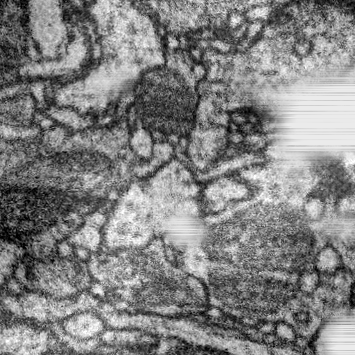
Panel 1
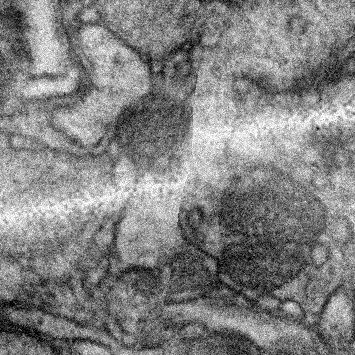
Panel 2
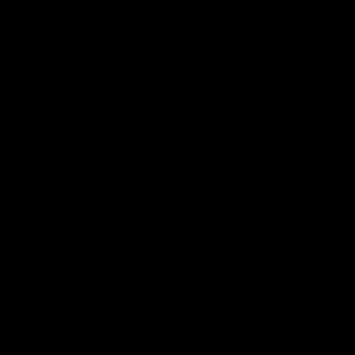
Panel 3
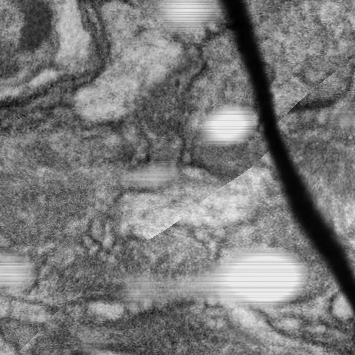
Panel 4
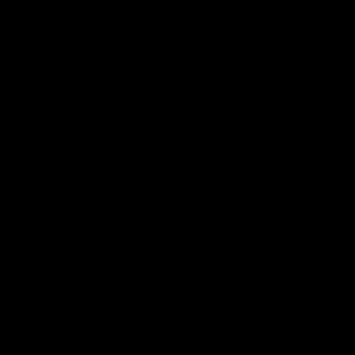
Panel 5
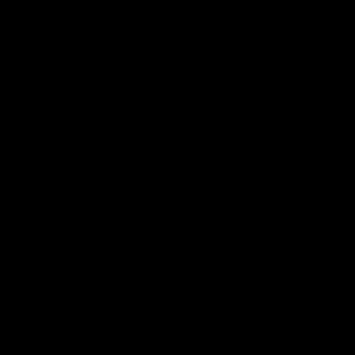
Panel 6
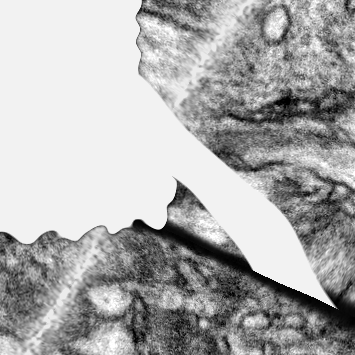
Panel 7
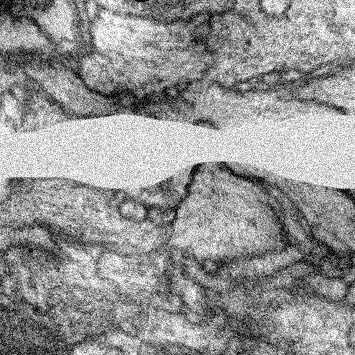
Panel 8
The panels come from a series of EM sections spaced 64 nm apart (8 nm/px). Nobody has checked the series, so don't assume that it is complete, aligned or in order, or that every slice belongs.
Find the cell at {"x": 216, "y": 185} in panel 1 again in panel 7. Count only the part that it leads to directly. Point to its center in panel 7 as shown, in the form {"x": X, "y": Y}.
{"x": 305, "y": 179}

